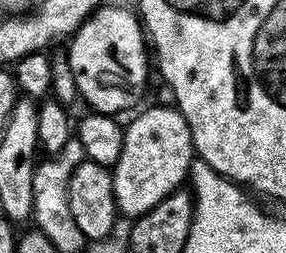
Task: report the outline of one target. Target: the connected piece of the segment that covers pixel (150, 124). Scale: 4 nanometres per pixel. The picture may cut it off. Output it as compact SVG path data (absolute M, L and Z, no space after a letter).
M158 103L139 113L123 130L123 146L117 163L110 170L111 189L118 209L129 219L148 213L188 180L193 160L189 123L179 110Z

